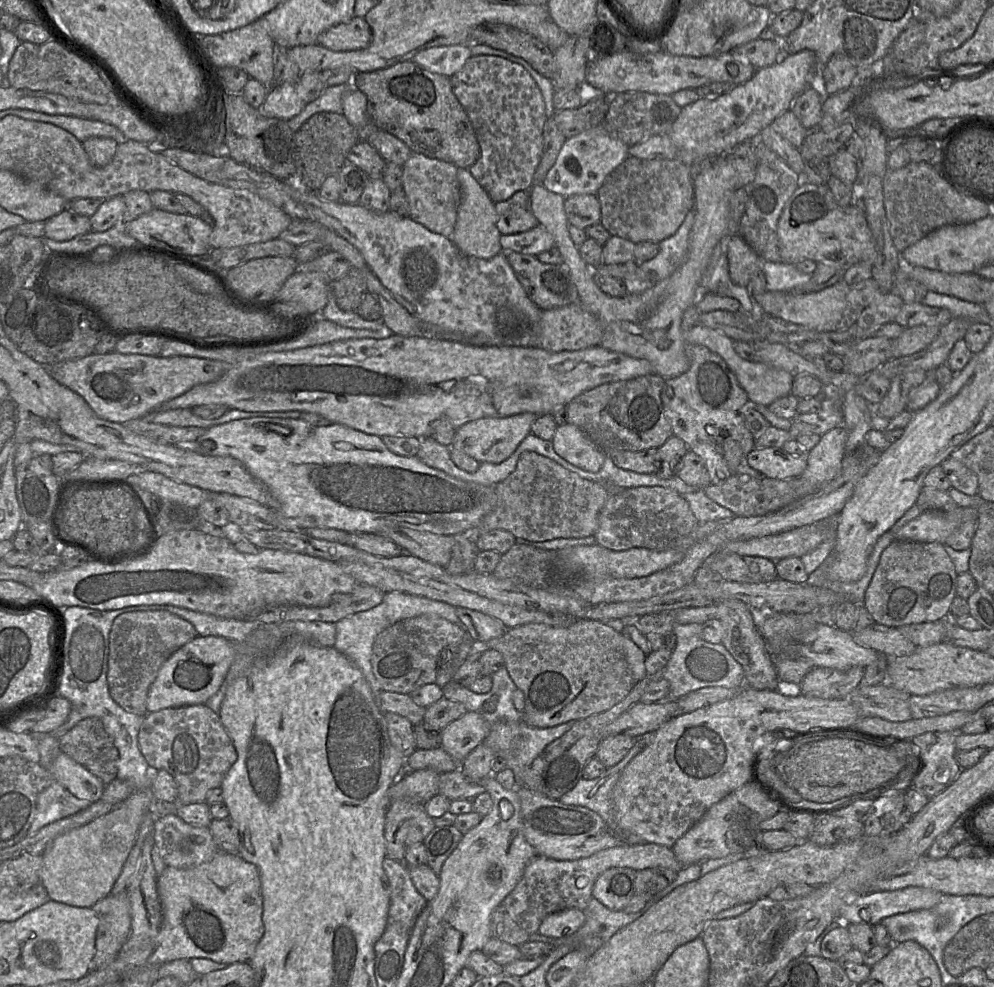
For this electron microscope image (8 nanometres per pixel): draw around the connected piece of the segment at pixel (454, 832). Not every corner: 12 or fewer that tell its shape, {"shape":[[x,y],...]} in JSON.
{"shape":[[435,827],[423,840],[427,865],[439,877],[463,834]]}

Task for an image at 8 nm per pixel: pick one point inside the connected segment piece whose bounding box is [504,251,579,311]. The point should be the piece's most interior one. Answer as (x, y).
(549, 286)

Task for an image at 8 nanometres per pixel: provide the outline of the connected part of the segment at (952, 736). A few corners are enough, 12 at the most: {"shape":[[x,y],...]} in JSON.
{"shape":[[958,733],[910,739],[924,761],[913,787],[930,799],[962,770]]}

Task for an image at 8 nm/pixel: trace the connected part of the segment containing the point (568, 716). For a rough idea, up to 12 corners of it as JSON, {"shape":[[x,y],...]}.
{"shape":[[605,622],[527,623],[490,642],[554,727],[606,711],[636,684]]}

